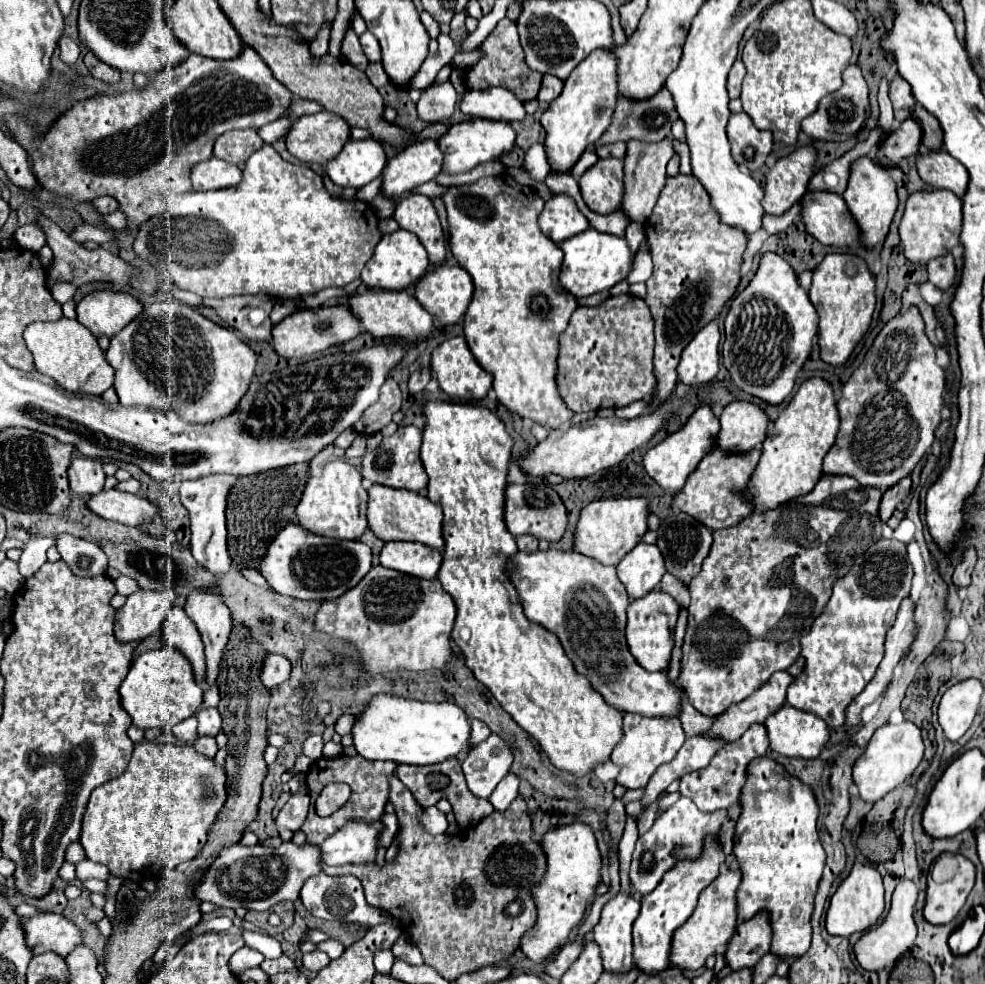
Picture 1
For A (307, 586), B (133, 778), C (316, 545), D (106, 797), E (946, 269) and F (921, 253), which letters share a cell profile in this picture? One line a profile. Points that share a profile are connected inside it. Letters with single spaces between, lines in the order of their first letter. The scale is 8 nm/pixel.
A C
B D
E
F

